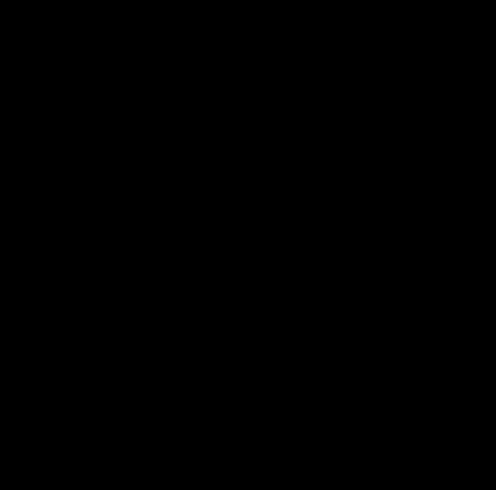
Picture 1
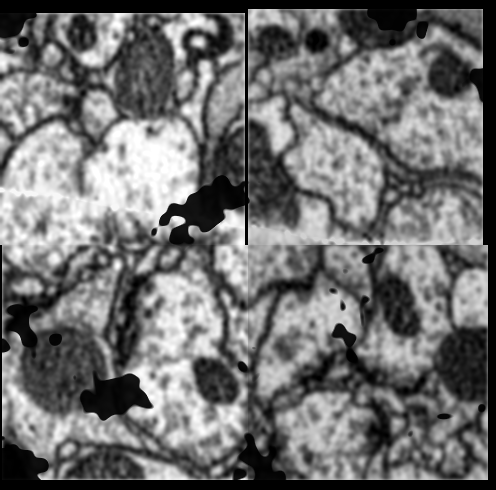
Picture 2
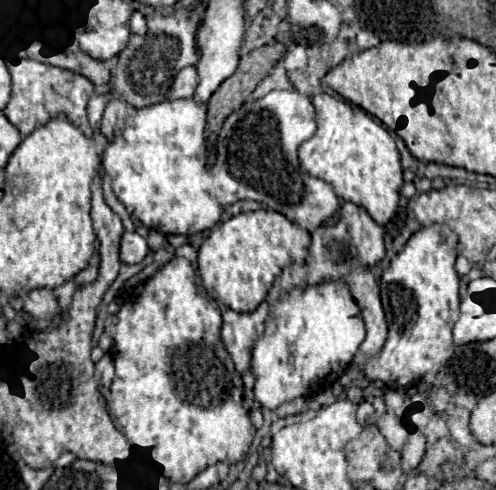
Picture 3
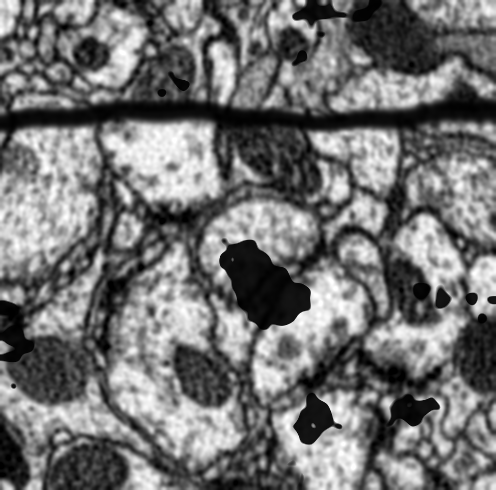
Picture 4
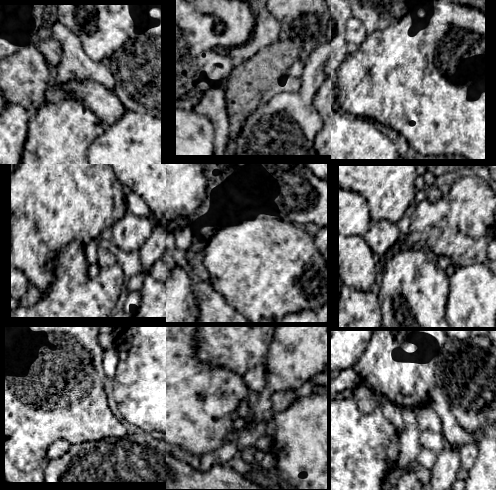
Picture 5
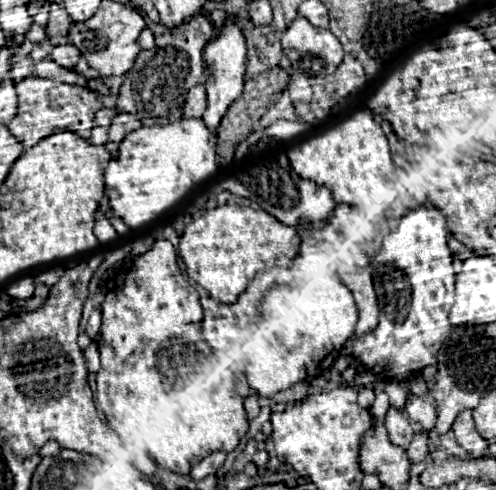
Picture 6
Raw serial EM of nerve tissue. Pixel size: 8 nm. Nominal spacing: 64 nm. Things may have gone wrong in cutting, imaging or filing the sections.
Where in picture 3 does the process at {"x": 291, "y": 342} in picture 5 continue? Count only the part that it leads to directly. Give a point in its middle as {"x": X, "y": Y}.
{"x": 313, "y": 339}

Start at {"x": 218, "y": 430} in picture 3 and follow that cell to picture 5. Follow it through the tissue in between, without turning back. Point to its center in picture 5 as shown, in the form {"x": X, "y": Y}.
{"x": 162, "y": 373}

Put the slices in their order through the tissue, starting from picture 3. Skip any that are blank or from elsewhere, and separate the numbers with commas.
3, 6, 4, 2, 5

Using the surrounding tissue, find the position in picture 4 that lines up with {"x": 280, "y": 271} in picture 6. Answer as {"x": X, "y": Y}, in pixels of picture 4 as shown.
{"x": 295, "y": 258}

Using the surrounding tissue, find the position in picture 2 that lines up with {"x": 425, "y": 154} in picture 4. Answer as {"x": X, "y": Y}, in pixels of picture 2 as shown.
{"x": 410, "y": 188}

